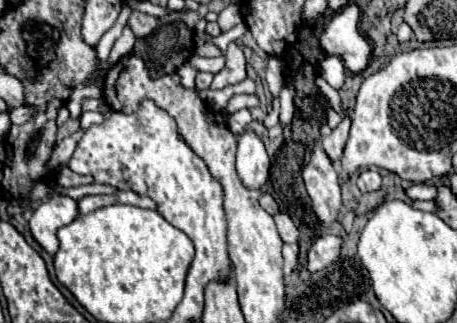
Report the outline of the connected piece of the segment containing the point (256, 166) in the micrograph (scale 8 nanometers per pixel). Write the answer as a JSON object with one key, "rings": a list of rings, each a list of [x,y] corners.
{"rings":[[[247,132],[239,138],[237,144],[237,174],[245,188],[257,190],[261,188],[269,178],[269,156],[259,136],[253,132]]]}

